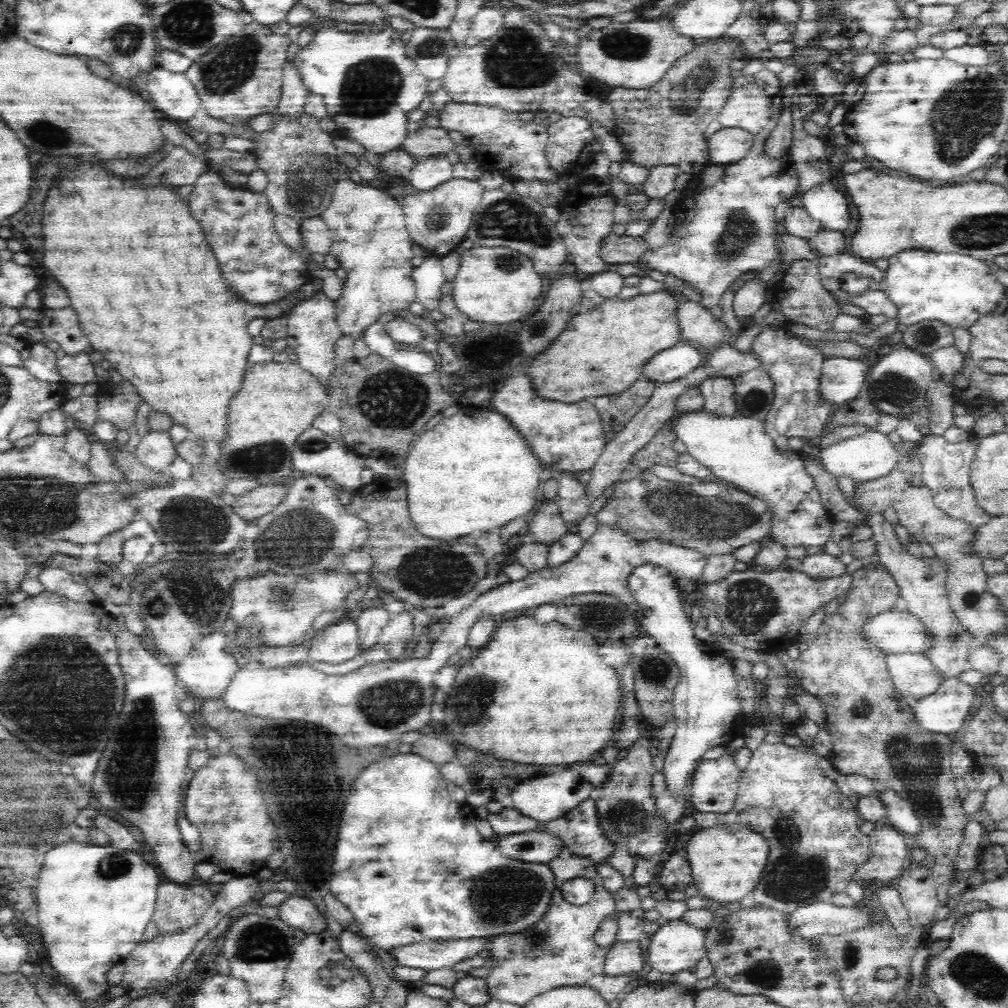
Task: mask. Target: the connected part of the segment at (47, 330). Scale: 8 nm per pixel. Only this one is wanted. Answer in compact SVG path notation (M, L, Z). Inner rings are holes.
M71 306L60 310L41 308L39 314L38 328L54 347L70 356L91 350L88 338L80 328L78 315Z

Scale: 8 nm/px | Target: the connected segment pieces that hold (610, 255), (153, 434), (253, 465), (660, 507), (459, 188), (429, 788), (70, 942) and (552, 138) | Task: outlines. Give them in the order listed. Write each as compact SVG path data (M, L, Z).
M610 227L607 235L601 240L599 255L608 264L631 263L648 252L648 243L644 237L618 236Z
M150 429L136 446L136 457L149 470L166 472L177 455L174 442L166 429Z
M274 362L252 365L244 374L238 392L230 400L228 406L228 422L226 422L226 436L220 446L218 467L222 476L228 480L236 478L250 478L256 480L258 486L247 493L238 495L230 504L234 514L245 521L256 521L261 516L270 514L282 502L287 491L288 483L294 478L292 465L292 451L296 439L304 430L312 426L314 418L324 412L329 406L326 388L314 376L303 370L298 363Z
M646 468L640 477L615 484L614 487L614 494L606 500L600 512L595 516L596 524L621 525L622 528L637 534L639 541L658 537L670 544L698 549L706 556L732 554L740 546L763 542L769 536L770 528L774 524L774 516L776 516L776 511L768 501L741 490L730 482L717 480L680 484L657 478Z
M453 178L432 190L406 195L401 200L401 205L410 237L429 254L448 255L467 238L471 217L477 210L484 191L478 181Z
M396 754L396 756L386 756L380 762L370 764L356 780L352 786L352 792L346 800L344 812L342 812L342 822L337 835L335 847L335 861L331 867L329 893L336 898L353 914L353 918L360 925L360 935L363 936L370 946L376 946L387 953L396 948L418 944L444 942L446 940L472 940L485 939L490 935L498 933L515 933L525 931L530 928L548 908L551 894L554 891L554 876L548 865L527 863L526 861L508 859L502 855L497 838L484 840L476 828L477 815L474 808L464 800L455 801L448 792L447 784L441 773L441 767L434 764L426 757L417 754Z
M70 842L70 844L62 844L62 846L58 846L58 848L52 848L52 850L46 854L46 860L44 860L42 865L37 885L37 929L38 932L40 932L40 938L42 938L42 944L44 945L44 955L48 955L47 958L44 959L47 968L52 968L52 970L58 974L57 978L60 978L60 982L70 984L70 986L80 994L82 1001L85 1002L90 1000L90 998L98 998L104 990L108 990L111 986L111 984L108 983L108 976L106 976L106 974L108 974L114 966L123 964L125 959L134 951L134 948L142 941L143 934L148 927L147 924L150 922L150 919L153 918L157 891L161 883L162 878L160 878L157 868L146 862L144 858L138 856L136 852L116 850L116 848L112 848L110 845L86 846L86 844L78 844L78 842Z
M562 116L560 120L547 126L545 155L554 172L564 172L570 164L578 162L584 148L594 142L591 122L580 116Z

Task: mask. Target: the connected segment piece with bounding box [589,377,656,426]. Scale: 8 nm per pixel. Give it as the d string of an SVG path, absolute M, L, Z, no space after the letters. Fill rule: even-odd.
M640 377L618 395L594 397L589 402L599 413L603 426L625 425L648 403L655 388L656 384Z

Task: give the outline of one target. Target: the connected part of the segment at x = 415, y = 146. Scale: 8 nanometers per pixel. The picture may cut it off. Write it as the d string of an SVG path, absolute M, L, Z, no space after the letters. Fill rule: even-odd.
M422 125L419 129L409 132L400 148L417 162L429 156L447 155L454 150L454 144L446 129Z

